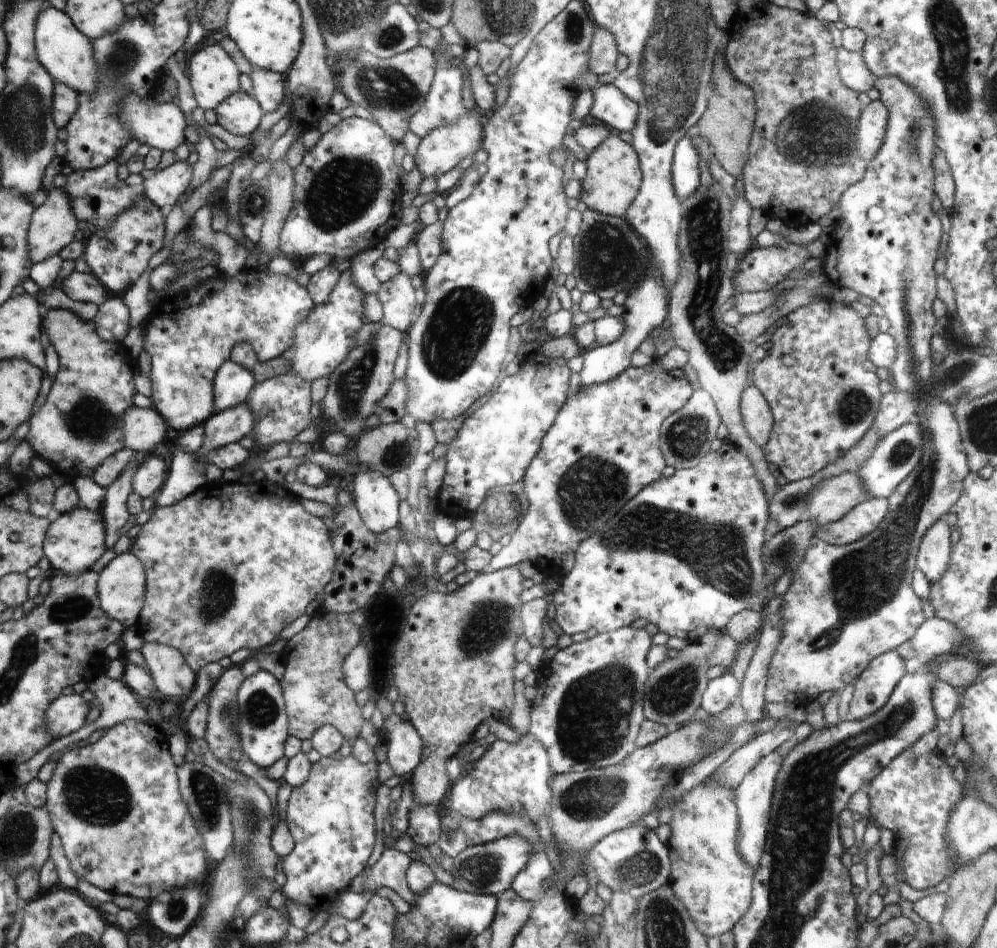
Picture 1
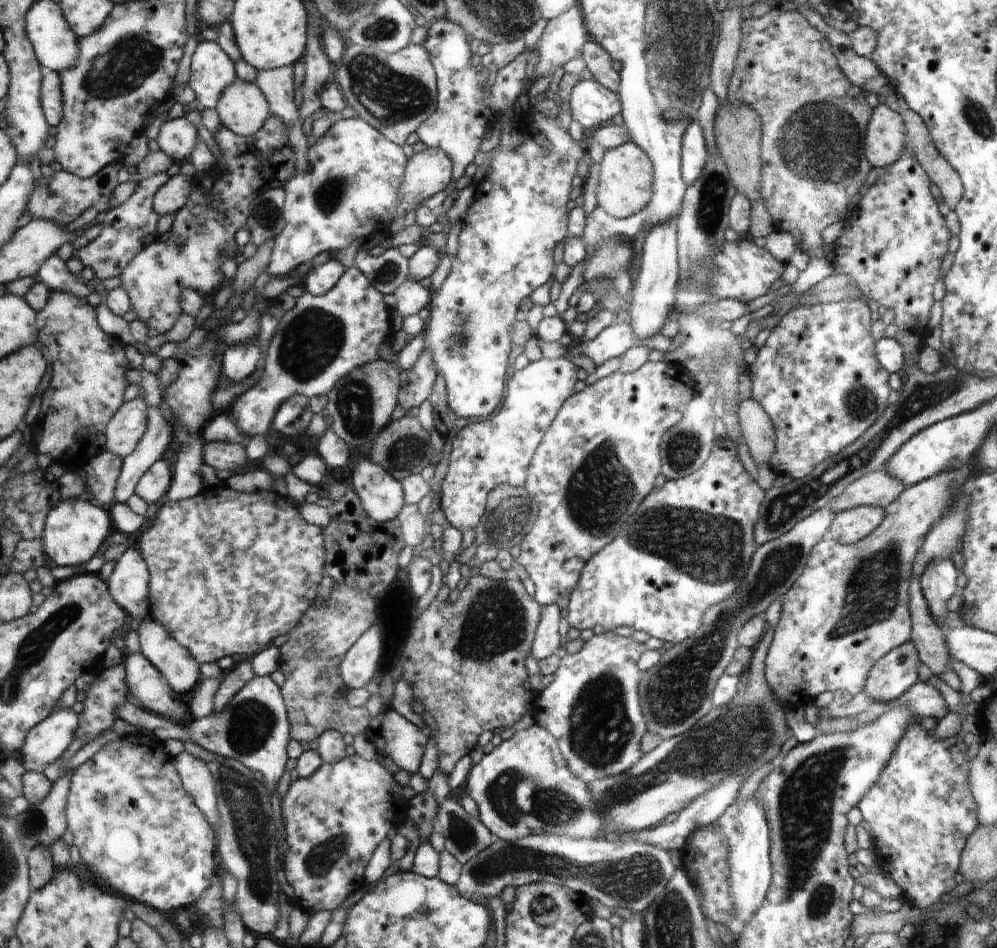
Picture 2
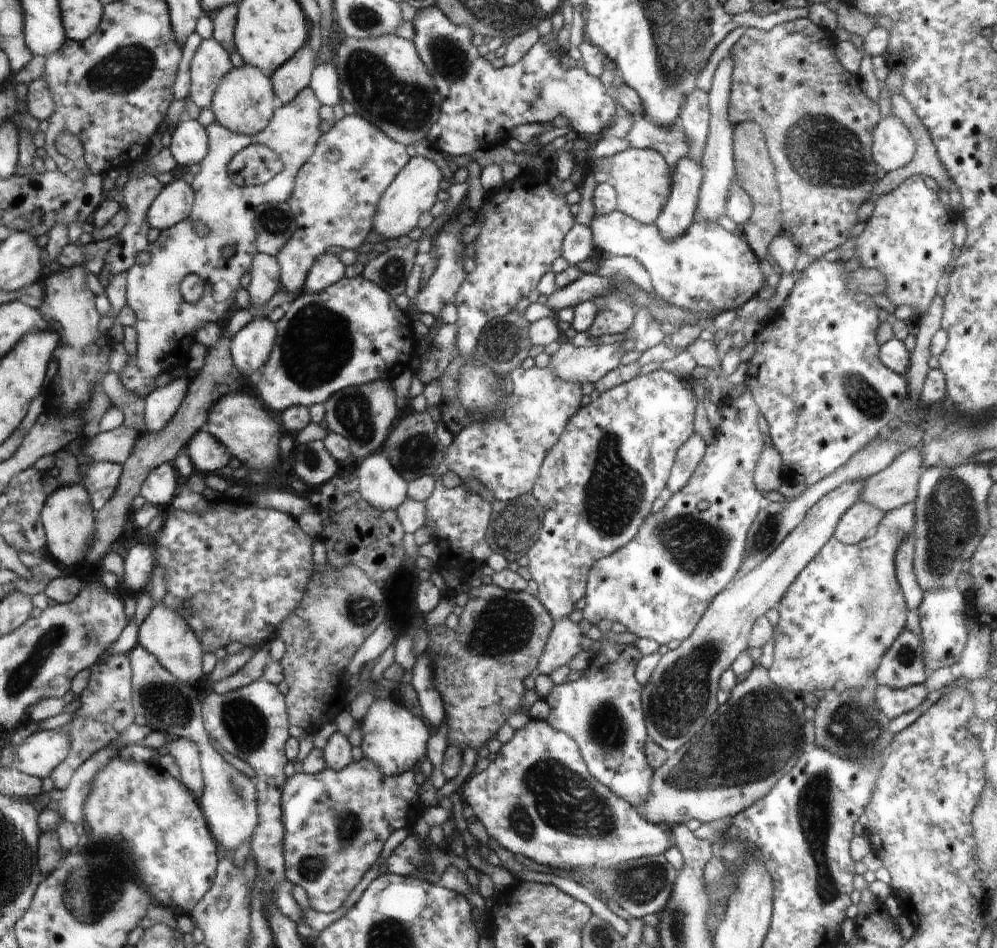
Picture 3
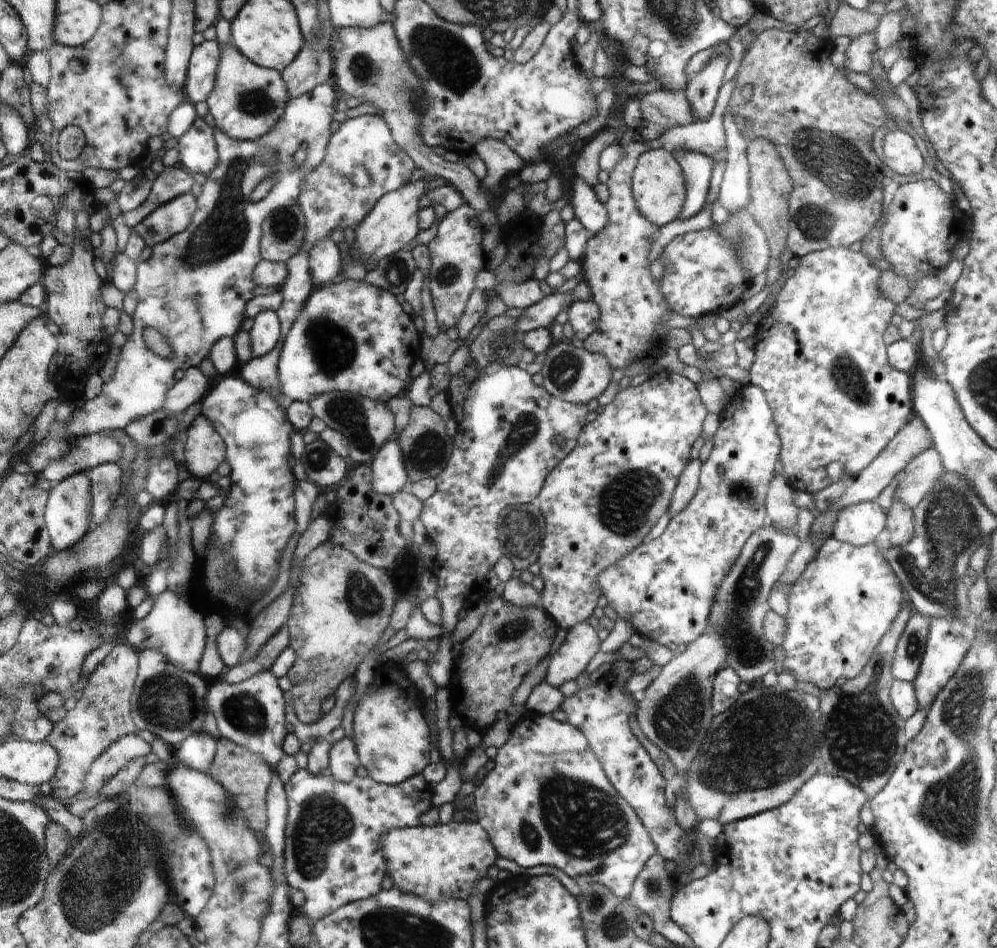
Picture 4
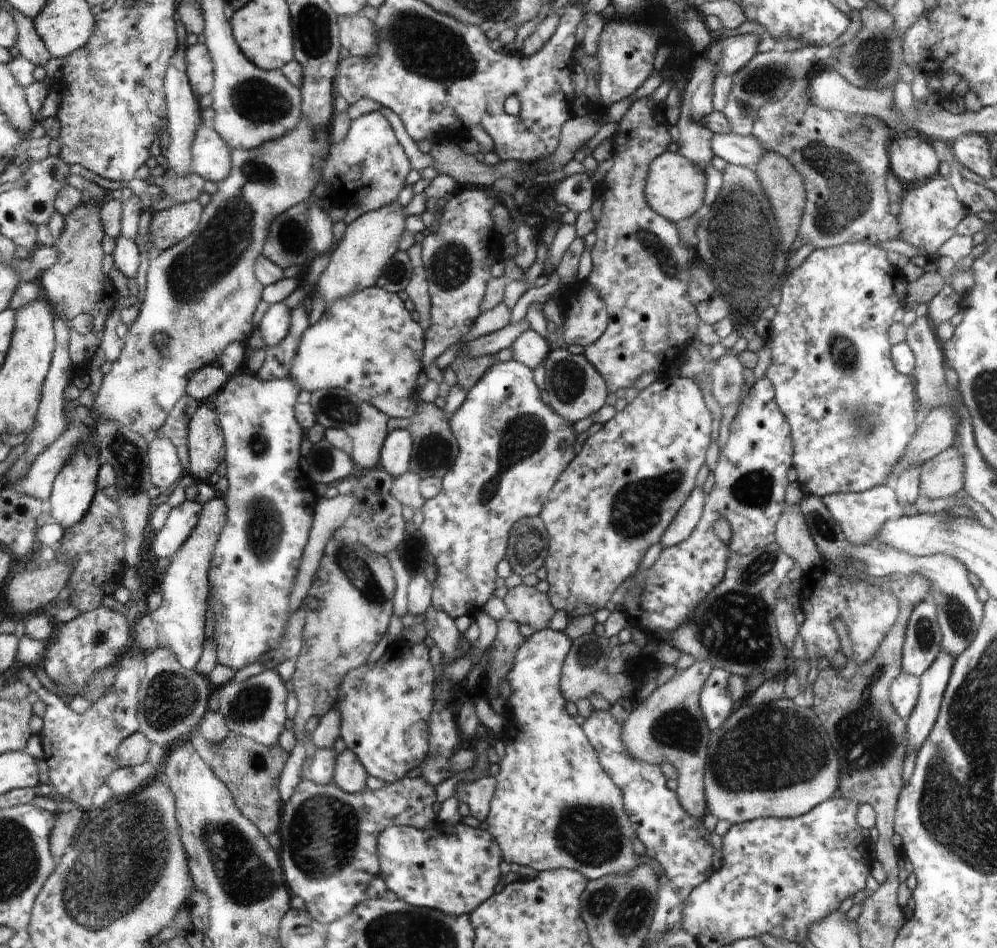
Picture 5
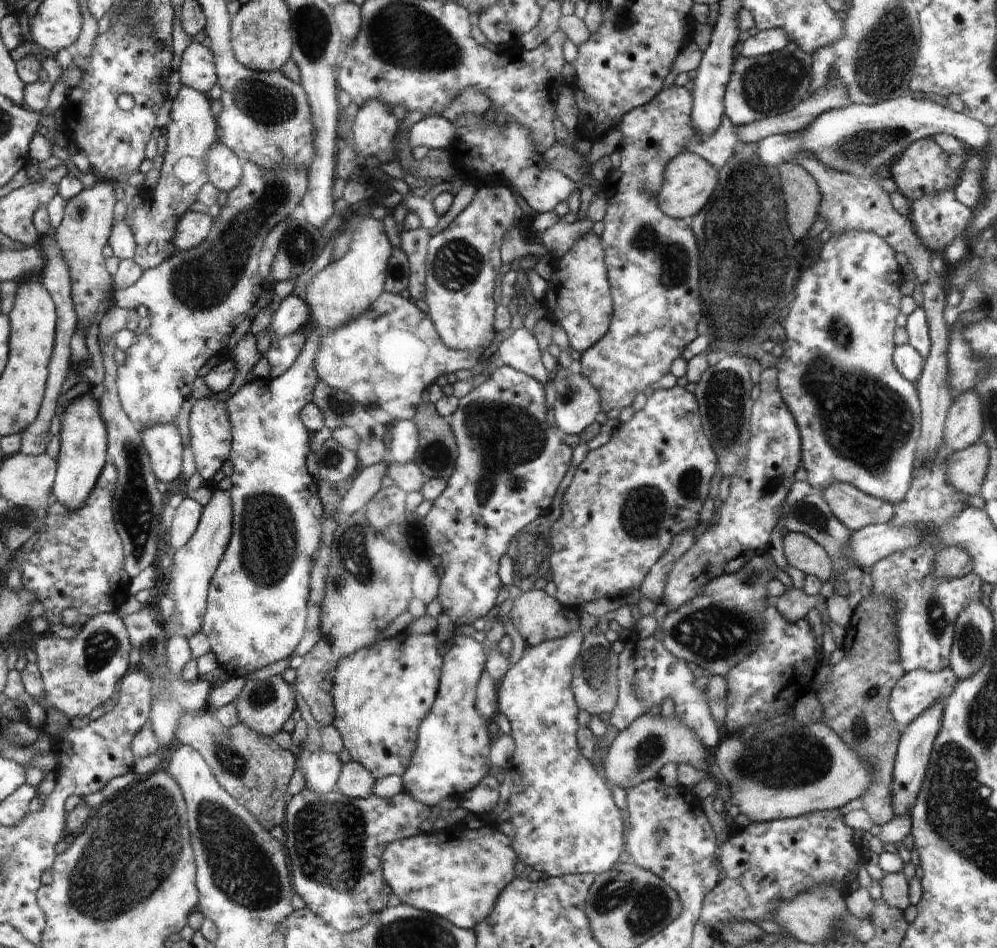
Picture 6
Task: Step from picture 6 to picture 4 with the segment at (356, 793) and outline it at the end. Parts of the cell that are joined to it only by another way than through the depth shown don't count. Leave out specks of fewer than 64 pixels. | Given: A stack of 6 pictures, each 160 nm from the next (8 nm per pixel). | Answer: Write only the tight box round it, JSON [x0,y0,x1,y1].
[330,737,361,782]

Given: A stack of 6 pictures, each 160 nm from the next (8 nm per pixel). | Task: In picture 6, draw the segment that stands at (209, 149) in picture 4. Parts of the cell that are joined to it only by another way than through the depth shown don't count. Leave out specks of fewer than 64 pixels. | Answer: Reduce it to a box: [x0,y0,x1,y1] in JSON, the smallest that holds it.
[207,143,244,193]

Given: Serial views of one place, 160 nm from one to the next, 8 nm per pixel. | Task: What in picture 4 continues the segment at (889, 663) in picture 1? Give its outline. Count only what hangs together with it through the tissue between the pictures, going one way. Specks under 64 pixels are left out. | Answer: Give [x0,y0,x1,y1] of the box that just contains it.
[890,612,930,682]

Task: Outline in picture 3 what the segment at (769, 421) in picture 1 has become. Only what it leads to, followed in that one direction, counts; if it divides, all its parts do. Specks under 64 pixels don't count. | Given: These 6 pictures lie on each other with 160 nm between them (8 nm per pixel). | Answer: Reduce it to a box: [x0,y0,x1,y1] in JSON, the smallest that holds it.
[754,445,783,496]

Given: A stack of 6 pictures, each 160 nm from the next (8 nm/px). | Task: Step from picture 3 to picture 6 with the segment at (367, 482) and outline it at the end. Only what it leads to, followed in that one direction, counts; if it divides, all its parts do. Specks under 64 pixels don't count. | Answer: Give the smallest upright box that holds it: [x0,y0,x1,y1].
[386,419,420,464]

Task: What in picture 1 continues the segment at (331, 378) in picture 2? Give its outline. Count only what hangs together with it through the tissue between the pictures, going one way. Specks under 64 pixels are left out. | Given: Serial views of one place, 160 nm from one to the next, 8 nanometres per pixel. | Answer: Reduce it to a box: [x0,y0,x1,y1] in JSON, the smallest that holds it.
[194,269,366,464]

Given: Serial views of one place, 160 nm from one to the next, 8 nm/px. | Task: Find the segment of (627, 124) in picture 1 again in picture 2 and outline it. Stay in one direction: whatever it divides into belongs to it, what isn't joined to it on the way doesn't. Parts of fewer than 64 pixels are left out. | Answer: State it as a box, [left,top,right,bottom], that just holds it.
[569,78,622,130]

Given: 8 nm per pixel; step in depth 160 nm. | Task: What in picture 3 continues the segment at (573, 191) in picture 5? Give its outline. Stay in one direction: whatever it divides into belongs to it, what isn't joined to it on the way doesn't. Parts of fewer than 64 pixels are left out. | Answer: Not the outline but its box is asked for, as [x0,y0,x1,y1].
[589,209,767,313]

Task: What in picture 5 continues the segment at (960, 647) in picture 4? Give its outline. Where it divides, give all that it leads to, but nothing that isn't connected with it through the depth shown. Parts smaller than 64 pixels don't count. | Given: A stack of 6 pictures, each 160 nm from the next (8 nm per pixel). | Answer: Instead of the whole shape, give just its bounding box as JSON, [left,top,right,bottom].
[906,650,954,752]

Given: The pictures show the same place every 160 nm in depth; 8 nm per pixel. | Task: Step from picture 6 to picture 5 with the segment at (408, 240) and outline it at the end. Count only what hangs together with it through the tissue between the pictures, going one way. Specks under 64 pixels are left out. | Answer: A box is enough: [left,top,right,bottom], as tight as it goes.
[405,243,431,329]

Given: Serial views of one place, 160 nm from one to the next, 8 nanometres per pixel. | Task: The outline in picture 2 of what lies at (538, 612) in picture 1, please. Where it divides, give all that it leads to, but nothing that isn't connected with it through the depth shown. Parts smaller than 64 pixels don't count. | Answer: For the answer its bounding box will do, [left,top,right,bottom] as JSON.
[533,603,562,661]

